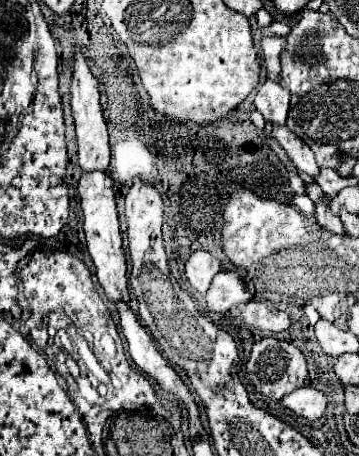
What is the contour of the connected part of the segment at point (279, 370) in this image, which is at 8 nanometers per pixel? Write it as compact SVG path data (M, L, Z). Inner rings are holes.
M274 337L260 339L258 343L254 343L250 359L246 363L246 371L248 371L248 377L254 383L256 391L274 399L274 401L280 401L290 391L302 387L306 383L306 377L308 377L306 359L304 359L302 351L298 347L288 345L286 341L280 341Z

